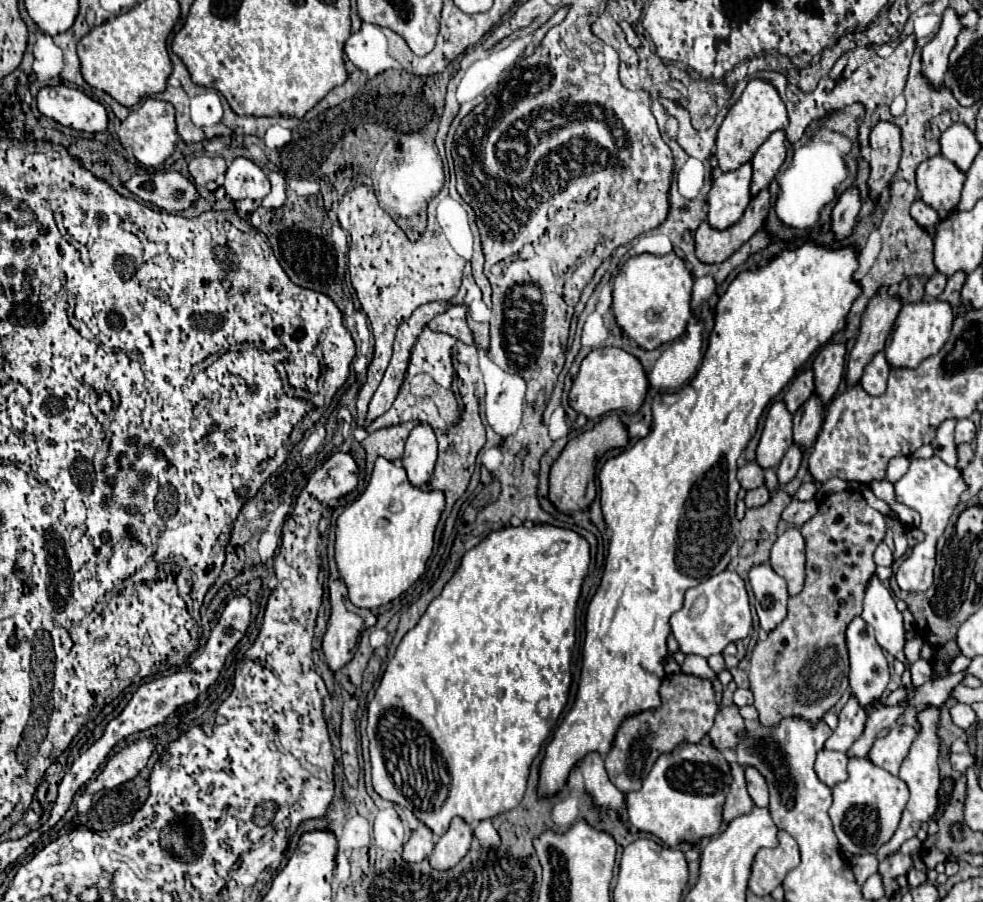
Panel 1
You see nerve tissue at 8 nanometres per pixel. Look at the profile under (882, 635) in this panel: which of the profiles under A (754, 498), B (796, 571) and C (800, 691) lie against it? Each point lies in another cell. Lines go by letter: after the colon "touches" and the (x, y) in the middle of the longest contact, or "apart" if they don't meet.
A: apart
B: apart
C: touches (864, 595)

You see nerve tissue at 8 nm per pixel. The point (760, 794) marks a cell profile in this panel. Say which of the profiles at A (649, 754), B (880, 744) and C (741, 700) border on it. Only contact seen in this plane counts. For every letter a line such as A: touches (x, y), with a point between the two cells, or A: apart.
A: apart
B: apart
C: apart

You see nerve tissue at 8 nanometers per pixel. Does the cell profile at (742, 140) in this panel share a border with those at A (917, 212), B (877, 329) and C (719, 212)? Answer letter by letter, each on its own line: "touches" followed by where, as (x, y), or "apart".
A: apart
B: apart
C: touches (735, 168)

